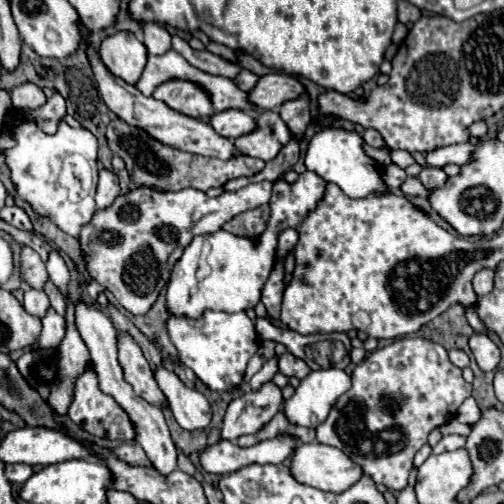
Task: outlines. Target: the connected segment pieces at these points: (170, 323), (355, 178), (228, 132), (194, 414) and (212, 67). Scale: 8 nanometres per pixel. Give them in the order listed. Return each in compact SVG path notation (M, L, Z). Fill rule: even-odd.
M208 309L200 319L170 315L166 321L166 329L170 341L178 351L180 363L192 369L194 375L212 391L230 391L240 387L246 365L260 345L254 323L246 313L224 313Z
M326 129L312 137L304 163L310 171L318 173L324 181L336 183L348 197L368 195L368 191L386 191L382 181L382 169L376 161L372 161L362 149L362 137L358 133L350 133L344 129Z
M232 109L232 111L222 111L210 117L210 125L224 137L240 137L246 133L252 133L258 129L258 121L254 113L246 113L240 109Z
M160 367L154 377L172 407L174 419L182 429L196 431L208 427L212 419L212 409L208 399L200 391L188 389L172 371L164 367Z
M174 37L172 39L172 49L180 51L180 55L184 55L184 59L188 59L188 63L204 73L212 73L212 75L220 75L226 79L236 79L236 75L242 71L242 67L234 61L226 61L218 55L212 55L210 51L194 51L184 39Z

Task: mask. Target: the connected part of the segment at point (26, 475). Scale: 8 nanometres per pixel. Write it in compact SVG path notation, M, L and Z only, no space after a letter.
M12 463L12 465L6 465L6 477L12 481L12 483L24 483L28 481L30 477L34 475L32 467L26 465L26 463Z

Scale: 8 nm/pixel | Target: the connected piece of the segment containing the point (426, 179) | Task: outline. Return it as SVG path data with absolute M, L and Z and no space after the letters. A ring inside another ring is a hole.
M438 168L422 170L418 177L426 189L432 189L432 187L442 187L448 178L446 173Z

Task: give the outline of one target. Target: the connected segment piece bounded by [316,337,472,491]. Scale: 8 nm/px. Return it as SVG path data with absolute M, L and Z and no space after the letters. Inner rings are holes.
M406 337L400 341L394 341L382 349L372 351L354 371L352 371L352 387L338 397L336 405L332 407L326 421L322 421L316 427L316 439L320 443L332 445L342 449L352 461L360 463L362 471L366 475L372 475L372 479L380 485L386 485L388 489L402 491L408 485L408 475L412 469L414 453L426 445L428 433L448 419L452 419L460 407L460 403L472 395L472 385L464 381L462 371L448 359L448 351L424 337ZM368 437L372 441L372 451L362 453L360 443Z

